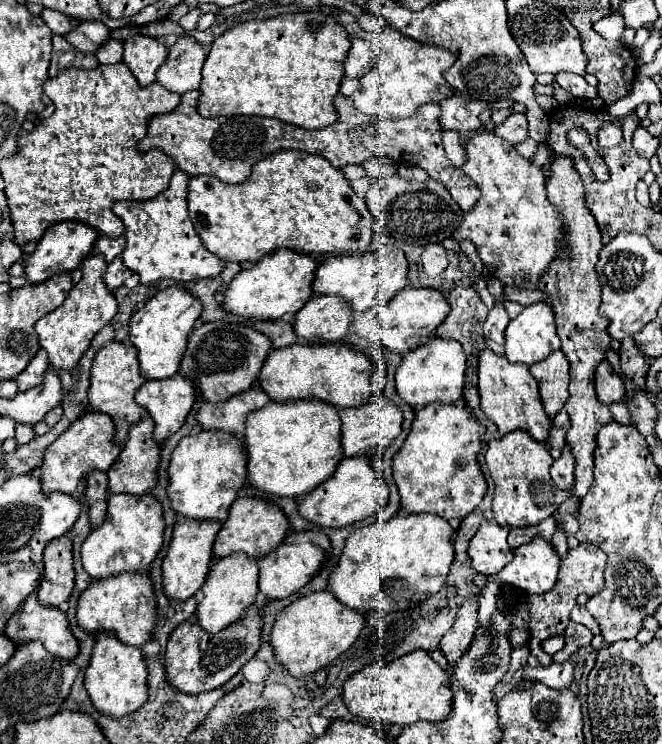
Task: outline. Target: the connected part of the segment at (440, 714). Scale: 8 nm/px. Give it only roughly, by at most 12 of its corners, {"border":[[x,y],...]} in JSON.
{"border":[[425,650],[347,678],[343,700],[369,722],[449,714],[447,672]]}

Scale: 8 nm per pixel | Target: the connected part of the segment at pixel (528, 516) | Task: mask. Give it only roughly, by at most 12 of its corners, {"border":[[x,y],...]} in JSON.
{"border":[[529,432],[487,442],[493,516],[533,526],[569,492],[553,458]]}

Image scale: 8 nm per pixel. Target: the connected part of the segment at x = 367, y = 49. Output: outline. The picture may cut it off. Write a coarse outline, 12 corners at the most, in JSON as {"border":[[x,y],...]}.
{"border":[[353,38],[343,66],[345,78],[373,68],[371,42]]}

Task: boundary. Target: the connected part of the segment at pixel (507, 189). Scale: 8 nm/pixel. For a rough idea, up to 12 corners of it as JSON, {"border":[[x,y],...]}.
{"border":[[489,130],[463,142],[471,240],[503,286],[537,288],[561,246],[545,176]]}

